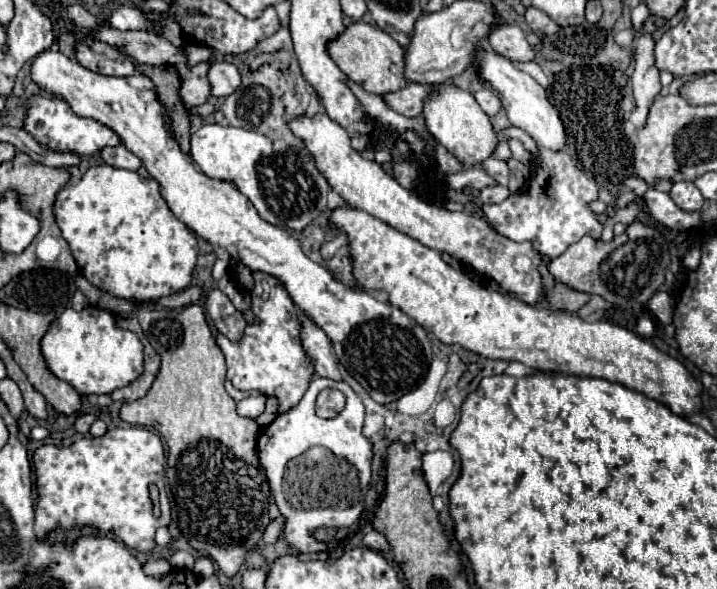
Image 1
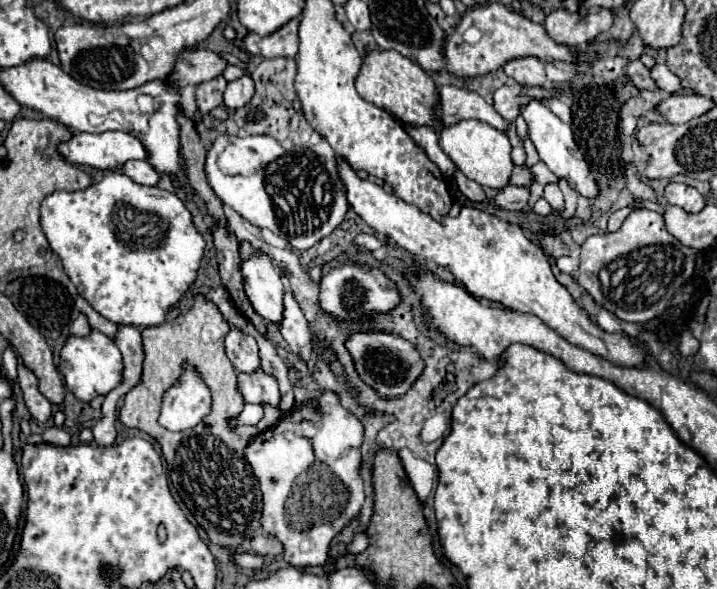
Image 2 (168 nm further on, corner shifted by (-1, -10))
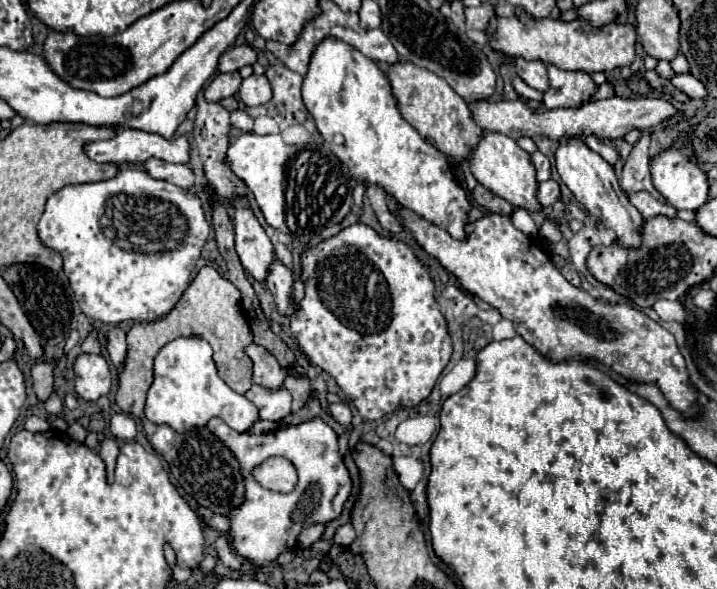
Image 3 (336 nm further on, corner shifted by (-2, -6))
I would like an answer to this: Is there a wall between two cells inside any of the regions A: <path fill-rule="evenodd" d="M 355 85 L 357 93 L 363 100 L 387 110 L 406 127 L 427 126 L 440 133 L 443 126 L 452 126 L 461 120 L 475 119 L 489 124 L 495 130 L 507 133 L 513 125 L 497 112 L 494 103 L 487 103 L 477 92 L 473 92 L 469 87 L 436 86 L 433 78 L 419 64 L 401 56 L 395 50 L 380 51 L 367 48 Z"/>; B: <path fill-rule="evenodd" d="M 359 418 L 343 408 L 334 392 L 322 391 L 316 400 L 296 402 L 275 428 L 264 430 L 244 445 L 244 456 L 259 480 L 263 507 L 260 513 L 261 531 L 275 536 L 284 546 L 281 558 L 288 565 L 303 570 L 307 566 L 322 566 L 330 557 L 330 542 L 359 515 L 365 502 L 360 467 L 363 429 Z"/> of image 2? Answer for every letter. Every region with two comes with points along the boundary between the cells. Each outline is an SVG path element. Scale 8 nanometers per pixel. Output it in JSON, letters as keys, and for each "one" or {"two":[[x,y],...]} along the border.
{"A":{"two":[[438,87],[439,99],[435,106],[435,112],[442,126]]},"B":"one"}

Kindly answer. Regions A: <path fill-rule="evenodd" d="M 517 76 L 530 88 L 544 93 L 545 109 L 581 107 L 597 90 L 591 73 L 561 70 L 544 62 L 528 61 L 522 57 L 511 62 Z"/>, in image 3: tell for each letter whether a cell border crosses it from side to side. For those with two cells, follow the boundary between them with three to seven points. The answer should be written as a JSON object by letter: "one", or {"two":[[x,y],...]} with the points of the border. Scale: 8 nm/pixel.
{"A":{"two":[[548,66],[548,86],[543,92]]}}

